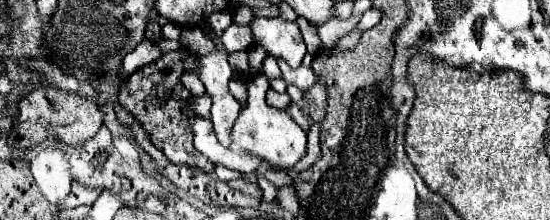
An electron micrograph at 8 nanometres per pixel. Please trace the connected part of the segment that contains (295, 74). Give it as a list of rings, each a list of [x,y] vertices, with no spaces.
[[[282,61],[282,73],[286,81],[292,81],[298,89],[304,89],[304,91],[310,89],[318,81],[318,75],[312,71],[312,67],[306,67],[306,65],[292,69],[290,65],[286,65],[286,61]]]

